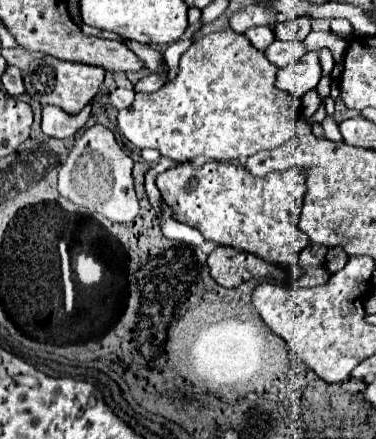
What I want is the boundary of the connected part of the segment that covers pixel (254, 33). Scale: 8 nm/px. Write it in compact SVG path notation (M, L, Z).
M254 26L246 32L246 36L254 44L254 48L260 48L260 50L266 50L276 40L270 26Z

